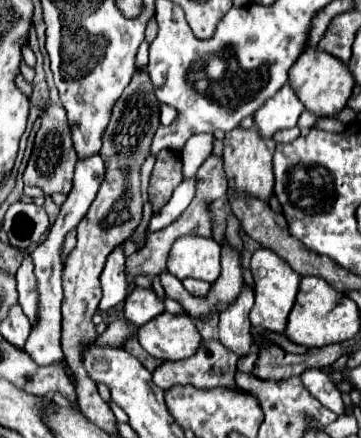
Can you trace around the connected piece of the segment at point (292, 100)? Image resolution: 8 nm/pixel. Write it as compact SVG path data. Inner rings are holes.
M284 85L260 111L254 113L256 127L262 137L272 137L278 129L296 127L300 113L304 111L304 103L292 91L290 85Z

